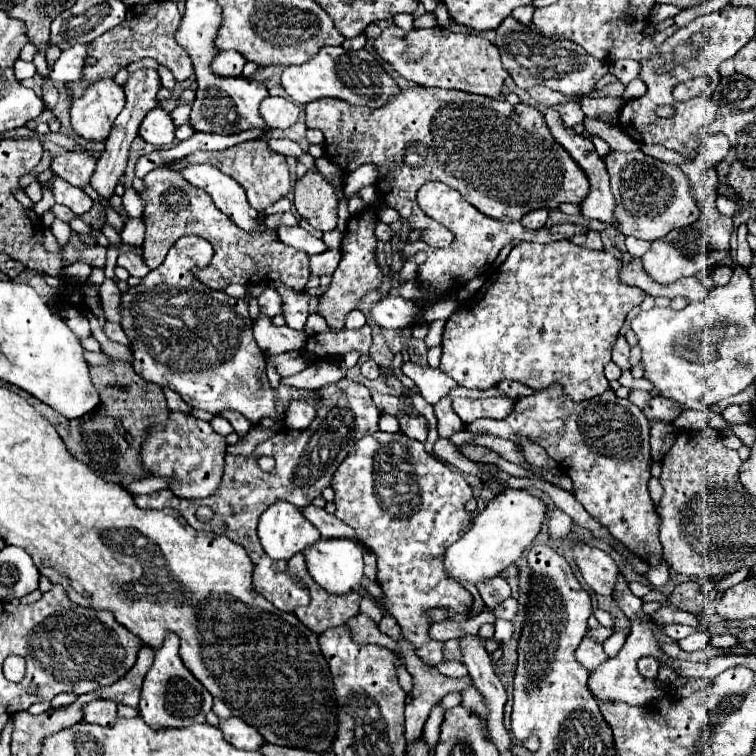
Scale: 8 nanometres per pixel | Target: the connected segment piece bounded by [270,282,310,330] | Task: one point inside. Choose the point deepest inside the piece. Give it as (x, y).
(295, 303)

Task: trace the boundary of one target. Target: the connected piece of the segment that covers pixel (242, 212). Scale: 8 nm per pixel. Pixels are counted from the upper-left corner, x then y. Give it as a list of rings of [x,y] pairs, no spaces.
[[[188,164],[178,168],[184,180],[210,194],[214,204],[242,230],[258,230],[258,212],[250,208],[242,186],[210,164]]]

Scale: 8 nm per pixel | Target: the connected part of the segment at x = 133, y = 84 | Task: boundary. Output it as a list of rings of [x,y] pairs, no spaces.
[[[140,68],[136,72],[130,74],[128,82],[124,84],[124,92],[126,92],[126,106],[124,110],[118,114],[118,118],[114,120],[114,126],[110,130],[110,136],[106,138],[106,150],[104,154],[100,156],[98,160],[98,170],[94,170],[94,178],[92,178],[92,188],[102,194],[106,200],[112,196],[120,176],[124,174],[126,170],[126,162],[128,162],[128,148],[132,144],[132,140],[138,136],[138,128],[140,128],[140,122],[144,120],[144,116],[154,110],[158,106],[158,100],[156,100],[156,94],[160,90],[160,76],[154,68]]]

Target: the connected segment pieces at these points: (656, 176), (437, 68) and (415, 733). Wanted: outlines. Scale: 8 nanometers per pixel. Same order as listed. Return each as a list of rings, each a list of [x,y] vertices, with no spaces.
[[[640,150],[610,152],[604,162],[610,174],[612,194],[618,202],[618,230],[622,234],[652,242],[666,236],[670,230],[688,226],[700,218],[700,206],[692,196],[690,180],[680,166],[660,162]]]
[[[390,24],[374,42],[374,50],[406,80],[420,86],[456,88],[488,98],[500,98],[504,80],[510,76],[502,66],[498,48],[478,34],[460,34],[446,28],[412,28],[402,30]]]
[[[390,638],[388,648],[390,648],[390,650],[396,650],[396,652],[402,656],[406,670],[408,670],[408,672],[412,674],[412,678],[414,678],[414,690],[408,694],[408,700],[406,700],[406,744],[410,746],[414,740],[420,740],[422,728],[424,728],[424,724],[426,724],[426,720],[428,720],[428,714],[430,714],[430,710],[438,704],[438,700],[442,700],[442,696],[446,696],[446,694],[450,694],[450,692],[462,692],[464,688],[468,688],[468,686],[472,684],[472,678],[470,678],[470,674],[468,674],[466,680],[464,680],[464,678],[462,678],[462,680],[452,680],[452,678],[446,678],[446,676],[438,674],[438,670],[426,668],[426,664],[420,662],[420,658],[414,654],[414,646],[412,646],[408,640],[392,640],[392,638]]]

